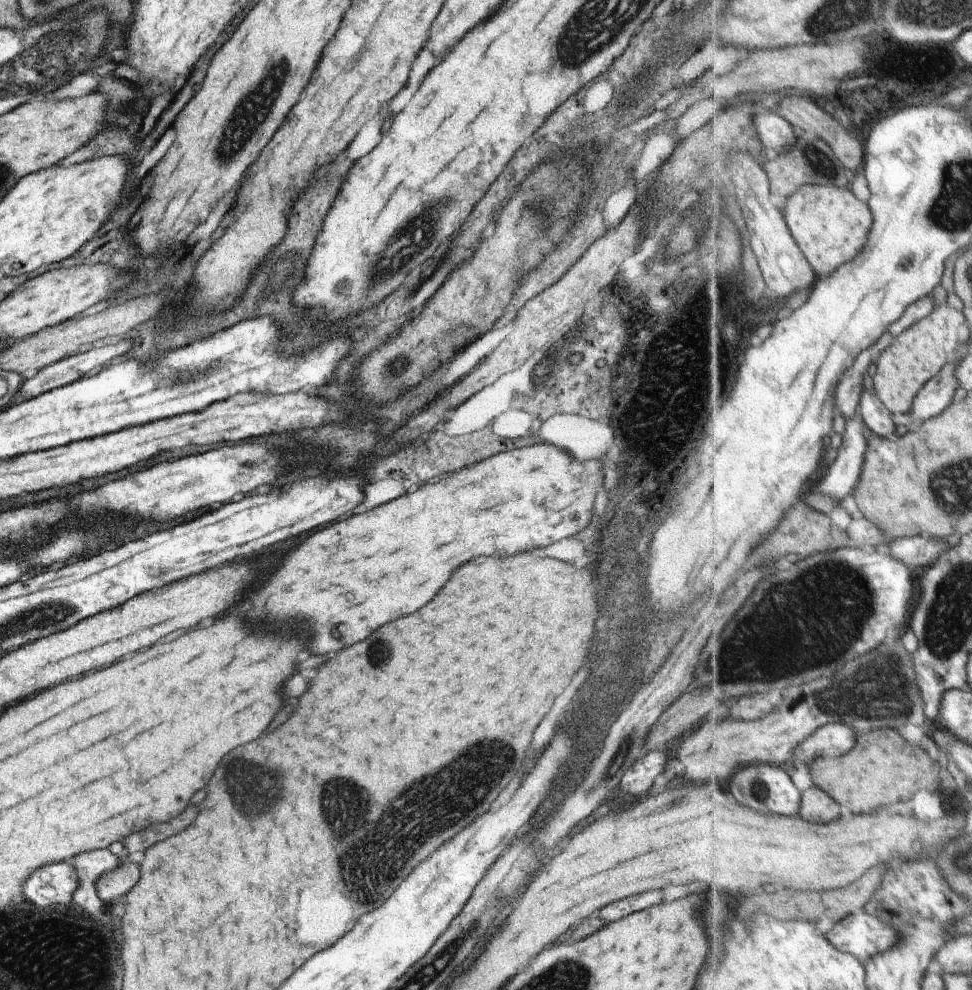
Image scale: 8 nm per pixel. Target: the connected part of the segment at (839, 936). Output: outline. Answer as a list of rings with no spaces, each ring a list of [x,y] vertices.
[[[865,910],[840,919],[826,936],[841,952],[851,953],[863,963],[899,940],[896,928]]]

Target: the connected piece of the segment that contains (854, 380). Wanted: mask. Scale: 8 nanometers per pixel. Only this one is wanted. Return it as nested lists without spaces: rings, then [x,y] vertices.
[[[885,333],[877,346],[868,348],[861,354],[861,360],[857,358],[856,363],[842,377],[840,386],[836,393],[836,405],[843,414],[846,422],[857,414],[862,398],[863,380],[869,374],[871,366],[875,366],[877,358],[885,352],[895,340],[893,333]]]

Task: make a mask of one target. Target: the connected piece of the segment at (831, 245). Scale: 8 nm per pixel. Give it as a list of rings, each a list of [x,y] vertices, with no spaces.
[[[801,186],[797,192],[782,199],[784,220],[799,248],[817,274],[831,274],[841,264],[853,260],[868,242],[873,214],[851,190],[837,186]]]

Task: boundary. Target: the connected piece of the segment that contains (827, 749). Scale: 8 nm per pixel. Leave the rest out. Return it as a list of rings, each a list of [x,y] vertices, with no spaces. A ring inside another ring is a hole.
[[[847,723],[826,724],[817,729],[795,750],[795,755],[807,767],[819,756],[841,756],[847,754],[860,734]]]

